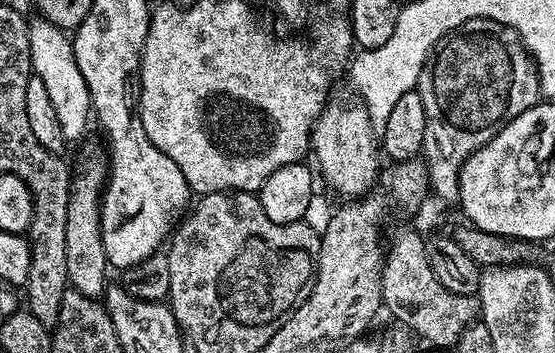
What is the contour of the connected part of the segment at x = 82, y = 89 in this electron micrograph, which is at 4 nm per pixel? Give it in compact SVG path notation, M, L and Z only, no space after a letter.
M45 17L29 20L30 32L30 65L33 74L44 81L44 89L48 89L48 97L56 108L56 117L60 121L60 129L64 129L67 141L78 139L86 131L86 126L92 123L92 108L88 85L84 81L84 73L76 65L74 44L71 36L62 28L56 26L51 19Z

